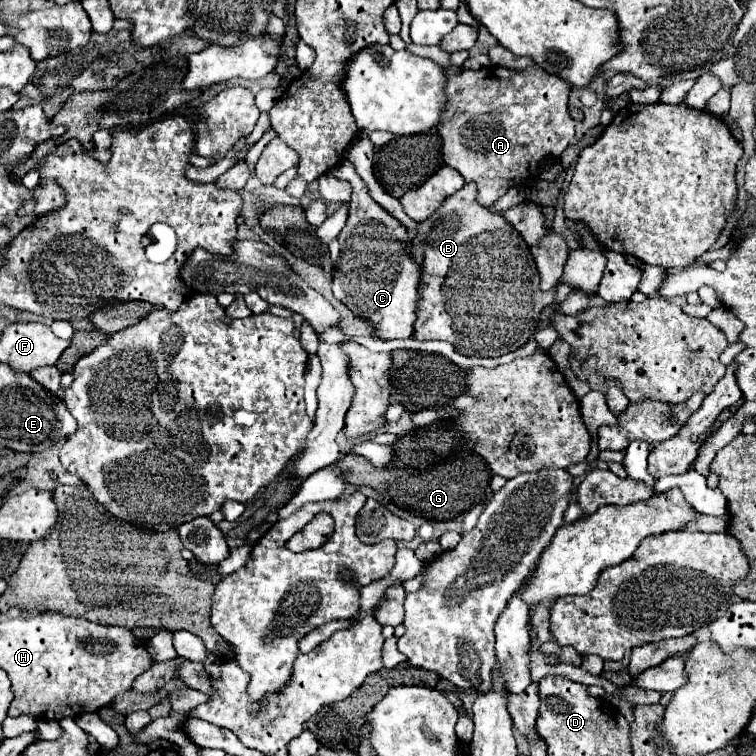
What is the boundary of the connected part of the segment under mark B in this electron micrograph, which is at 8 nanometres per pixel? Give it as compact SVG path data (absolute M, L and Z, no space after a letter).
M360 135L350 145L348 159L366 181L372 199L422 239L424 261L418 285L420 299L416 307L414 339L448 341L460 353L482 353L482 357L498 357L522 347L534 335L540 313L554 301L554 293L540 291L538 269L524 239L500 213L476 203L474 183L450 195L430 219L414 223L404 213L400 201L388 195L376 181L372 171L374 145L366 135Z

